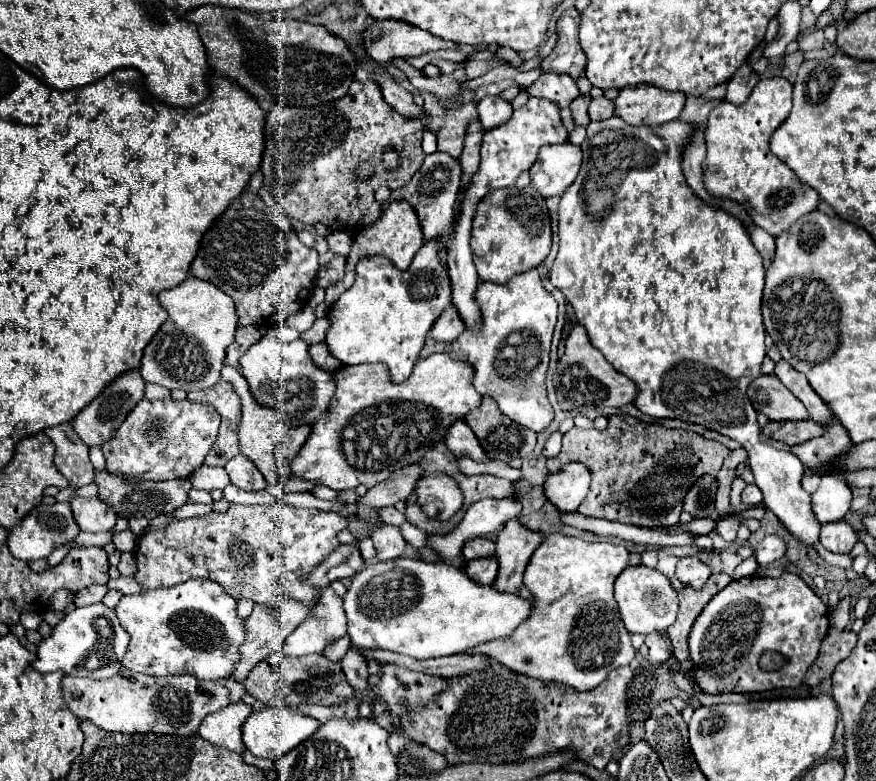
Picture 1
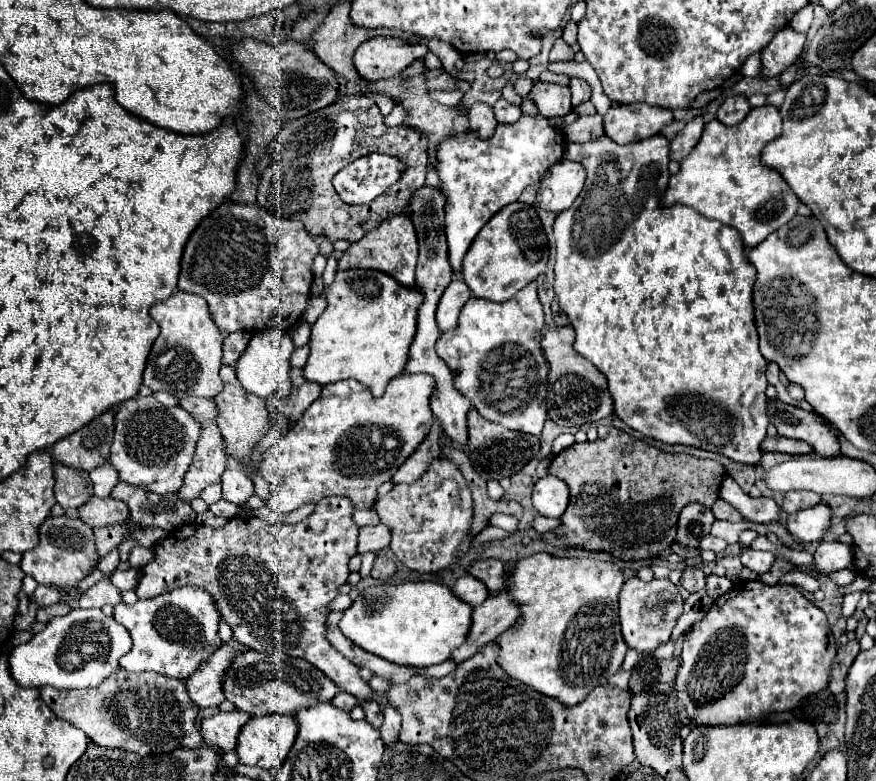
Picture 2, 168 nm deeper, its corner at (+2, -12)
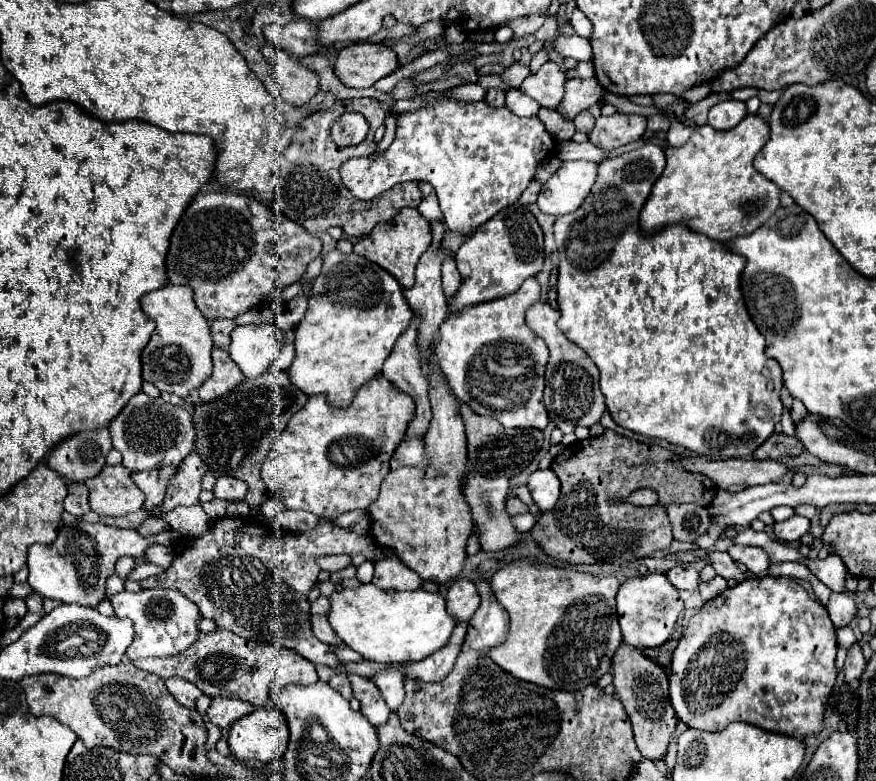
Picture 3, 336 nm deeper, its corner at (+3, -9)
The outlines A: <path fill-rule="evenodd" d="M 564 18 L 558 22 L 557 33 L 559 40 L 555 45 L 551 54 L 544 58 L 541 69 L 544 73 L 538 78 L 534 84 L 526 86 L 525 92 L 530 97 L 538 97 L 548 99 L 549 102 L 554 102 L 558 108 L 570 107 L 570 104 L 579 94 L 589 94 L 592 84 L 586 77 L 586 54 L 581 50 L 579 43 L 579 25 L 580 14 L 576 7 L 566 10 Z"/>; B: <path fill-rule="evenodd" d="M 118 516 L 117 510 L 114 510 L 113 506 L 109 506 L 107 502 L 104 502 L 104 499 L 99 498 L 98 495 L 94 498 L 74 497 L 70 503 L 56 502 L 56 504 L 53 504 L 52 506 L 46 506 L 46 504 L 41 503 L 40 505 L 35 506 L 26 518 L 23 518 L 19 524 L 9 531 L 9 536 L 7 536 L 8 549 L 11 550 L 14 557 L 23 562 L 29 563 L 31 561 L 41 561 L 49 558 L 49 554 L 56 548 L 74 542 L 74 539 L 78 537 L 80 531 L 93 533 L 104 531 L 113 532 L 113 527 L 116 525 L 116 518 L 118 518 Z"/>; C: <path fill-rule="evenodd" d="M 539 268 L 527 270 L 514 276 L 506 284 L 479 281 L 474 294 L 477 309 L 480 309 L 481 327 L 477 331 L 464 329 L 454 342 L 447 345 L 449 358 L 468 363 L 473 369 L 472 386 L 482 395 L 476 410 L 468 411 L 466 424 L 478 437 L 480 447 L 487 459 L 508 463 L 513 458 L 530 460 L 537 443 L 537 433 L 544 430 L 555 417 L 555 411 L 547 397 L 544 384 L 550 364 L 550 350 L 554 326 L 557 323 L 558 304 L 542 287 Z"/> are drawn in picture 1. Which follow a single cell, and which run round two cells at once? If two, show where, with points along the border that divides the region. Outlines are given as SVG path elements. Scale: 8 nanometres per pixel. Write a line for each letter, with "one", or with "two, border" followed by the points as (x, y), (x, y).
A: two, border (544, 72), (565, 73), (575, 82), (580, 93)
B: two, border (70, 503), (73, 518), (81, 530)
C: two, border (482, 396), (488, 395), (491, 397), (501, 413), (536, 433)

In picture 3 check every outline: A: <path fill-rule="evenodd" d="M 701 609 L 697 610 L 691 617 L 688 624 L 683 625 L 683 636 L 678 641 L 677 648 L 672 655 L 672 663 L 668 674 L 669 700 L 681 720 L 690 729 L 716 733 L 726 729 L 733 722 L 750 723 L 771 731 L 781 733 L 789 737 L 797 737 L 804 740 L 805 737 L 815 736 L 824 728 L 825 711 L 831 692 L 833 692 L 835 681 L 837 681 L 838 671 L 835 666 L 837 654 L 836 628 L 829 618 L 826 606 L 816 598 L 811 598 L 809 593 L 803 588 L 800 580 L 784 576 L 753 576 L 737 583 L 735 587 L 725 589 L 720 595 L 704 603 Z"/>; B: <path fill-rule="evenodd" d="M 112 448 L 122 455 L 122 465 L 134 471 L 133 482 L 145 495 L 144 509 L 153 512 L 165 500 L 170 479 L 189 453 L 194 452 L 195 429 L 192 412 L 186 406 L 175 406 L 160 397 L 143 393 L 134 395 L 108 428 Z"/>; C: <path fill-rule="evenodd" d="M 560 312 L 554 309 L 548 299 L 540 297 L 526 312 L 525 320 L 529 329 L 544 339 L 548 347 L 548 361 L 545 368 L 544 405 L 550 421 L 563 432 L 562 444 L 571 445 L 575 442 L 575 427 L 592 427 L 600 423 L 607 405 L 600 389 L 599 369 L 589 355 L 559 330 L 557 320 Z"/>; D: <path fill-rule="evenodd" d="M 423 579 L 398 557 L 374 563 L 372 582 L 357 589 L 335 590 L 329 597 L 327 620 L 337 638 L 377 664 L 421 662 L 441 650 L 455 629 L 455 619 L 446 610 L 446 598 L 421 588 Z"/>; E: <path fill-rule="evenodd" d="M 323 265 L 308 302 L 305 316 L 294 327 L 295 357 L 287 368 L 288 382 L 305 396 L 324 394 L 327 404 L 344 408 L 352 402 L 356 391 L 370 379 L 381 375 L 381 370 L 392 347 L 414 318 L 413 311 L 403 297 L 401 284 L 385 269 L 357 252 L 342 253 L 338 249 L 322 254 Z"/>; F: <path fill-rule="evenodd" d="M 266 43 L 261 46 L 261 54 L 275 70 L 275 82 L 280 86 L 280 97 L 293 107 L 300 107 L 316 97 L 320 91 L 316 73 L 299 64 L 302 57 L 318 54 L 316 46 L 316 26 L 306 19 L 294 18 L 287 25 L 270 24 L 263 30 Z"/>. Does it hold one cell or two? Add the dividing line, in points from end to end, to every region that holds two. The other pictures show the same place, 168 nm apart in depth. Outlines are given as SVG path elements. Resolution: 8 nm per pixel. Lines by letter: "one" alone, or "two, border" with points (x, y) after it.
A: one
B: two, border (177, 466), (165, 465), (134, 472)
C: one
D: two, border (372, 581), (374, 584), (385, 589), (413, 590), (420, 588)
E: one
F: two, border (266, 42), (268, 41), (279, 50), (298, 60)

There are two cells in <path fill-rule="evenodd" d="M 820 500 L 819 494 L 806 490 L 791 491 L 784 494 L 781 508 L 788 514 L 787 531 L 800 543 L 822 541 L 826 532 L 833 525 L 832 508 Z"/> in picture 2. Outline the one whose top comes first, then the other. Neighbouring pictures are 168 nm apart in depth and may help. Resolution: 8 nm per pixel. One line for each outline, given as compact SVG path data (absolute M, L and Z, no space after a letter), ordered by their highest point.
M806 490L786 492L782 507L787 514L795 514L805 508L810 508L820 503L820 495Z
M820 502L795 514L789 514L787 531L800 543L822 541L833 525L833 519L832 508Z

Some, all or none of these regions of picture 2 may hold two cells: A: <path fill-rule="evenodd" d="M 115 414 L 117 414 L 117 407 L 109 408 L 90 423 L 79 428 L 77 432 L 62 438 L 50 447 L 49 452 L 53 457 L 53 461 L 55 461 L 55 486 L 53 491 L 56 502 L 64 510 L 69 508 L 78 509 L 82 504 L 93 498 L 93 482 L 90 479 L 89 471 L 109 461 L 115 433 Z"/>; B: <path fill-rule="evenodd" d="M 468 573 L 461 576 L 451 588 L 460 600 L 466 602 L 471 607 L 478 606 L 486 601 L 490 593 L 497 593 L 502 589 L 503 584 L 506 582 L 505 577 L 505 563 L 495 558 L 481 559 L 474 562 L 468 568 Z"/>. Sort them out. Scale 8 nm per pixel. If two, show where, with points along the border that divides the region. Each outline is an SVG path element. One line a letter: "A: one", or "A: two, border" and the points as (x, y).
A: two, border (55, 463), (58, 462), (88, 471)
B: two, border (468, 573), (476, 577), (490, 592)

